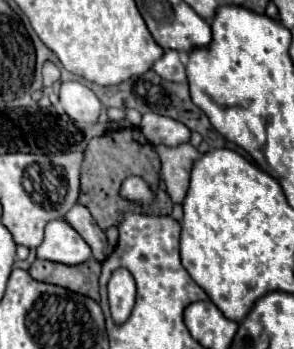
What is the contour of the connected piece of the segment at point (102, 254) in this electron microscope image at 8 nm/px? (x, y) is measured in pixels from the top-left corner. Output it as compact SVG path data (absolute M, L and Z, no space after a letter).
M73 205L71 211L65 215L65 221L89 243L89 247L93 249L93 257L97 261L105 261L113 253L113 247L107 243L105 233L97 227L97 223L87 207Z

